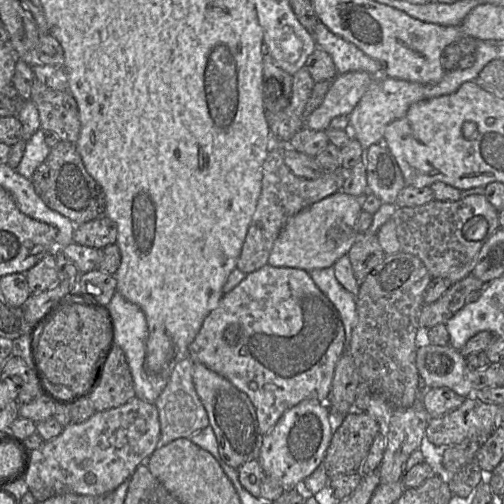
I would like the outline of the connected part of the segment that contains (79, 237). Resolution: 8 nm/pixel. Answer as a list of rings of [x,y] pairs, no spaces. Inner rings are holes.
[[[106,216],[75,225],[73,243],[103,249],[116,243],[117,225]]]

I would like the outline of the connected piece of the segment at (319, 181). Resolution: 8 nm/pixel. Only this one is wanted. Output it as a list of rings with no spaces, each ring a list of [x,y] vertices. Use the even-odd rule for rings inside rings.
[[[270,148],[263,163],[261,194],[236,267],[249,274],[268,264],[274,242],[288,218],[313,203],[341,191],[344,178],[345,171],[342,168],[331,172],[324,171],[321,176],[315,179],[298,177],[284,163],[282,151],[277,148]]]

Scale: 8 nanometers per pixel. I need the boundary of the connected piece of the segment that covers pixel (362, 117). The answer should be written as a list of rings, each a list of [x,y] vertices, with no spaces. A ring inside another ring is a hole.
[[[478,40],[476,61],[468,69],[454,69],[446,71],[441,81],[434,85],[423,85],[405,80],[398,80],[386,76],[374,77],[368,89],[348,115],[349,130],[353,137],[360,143],[363,149],[367,149],[372,144],[383,143],[384,131],[391,122],[403,118],[409,107],[419,101],[432,99],[435,97],[452,94],[459,87],[468,81],[475,81],[480,71],[486,64],[499,58],[498,48],[495,40]]]

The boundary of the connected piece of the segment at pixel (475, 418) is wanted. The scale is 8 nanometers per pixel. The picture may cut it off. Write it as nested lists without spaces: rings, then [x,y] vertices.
[[[475,396],[465,398],[457,409],[440,417],[430,417],[425,437],[439,447],[448,447],[464,440],[478,440],[483,444],[502,423],[500,408]]]

